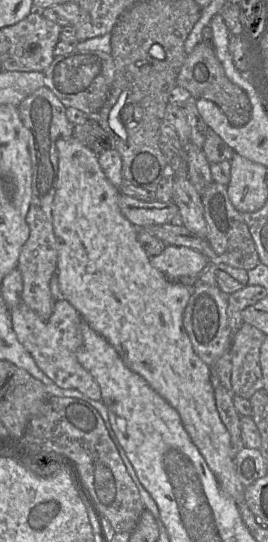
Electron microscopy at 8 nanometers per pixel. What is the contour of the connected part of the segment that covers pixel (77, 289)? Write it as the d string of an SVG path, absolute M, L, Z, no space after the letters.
M74 136L58 140L57 186L52 204L53 231L57 242L57 275L60 292L80 314L83 321L104 337L124 363L142 376L179 414L191 441L197 447L221 490L238 506L245 502L246 487L238 478L230 434L222 423L210 381L210 366L194 352L183 324L184 310L191 288L173 284L150 263L137 239L138 228L121 213L119 190L102 171L98 156Z

